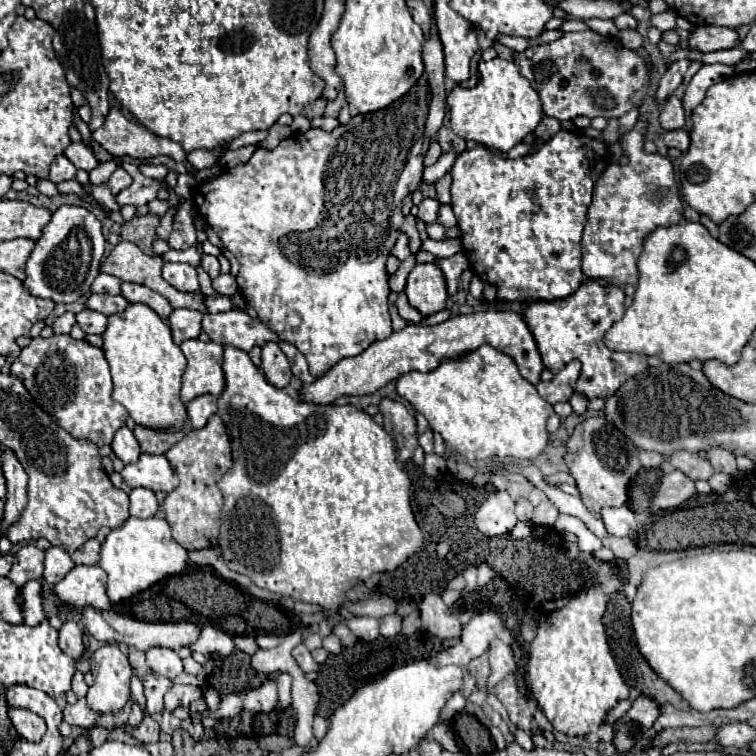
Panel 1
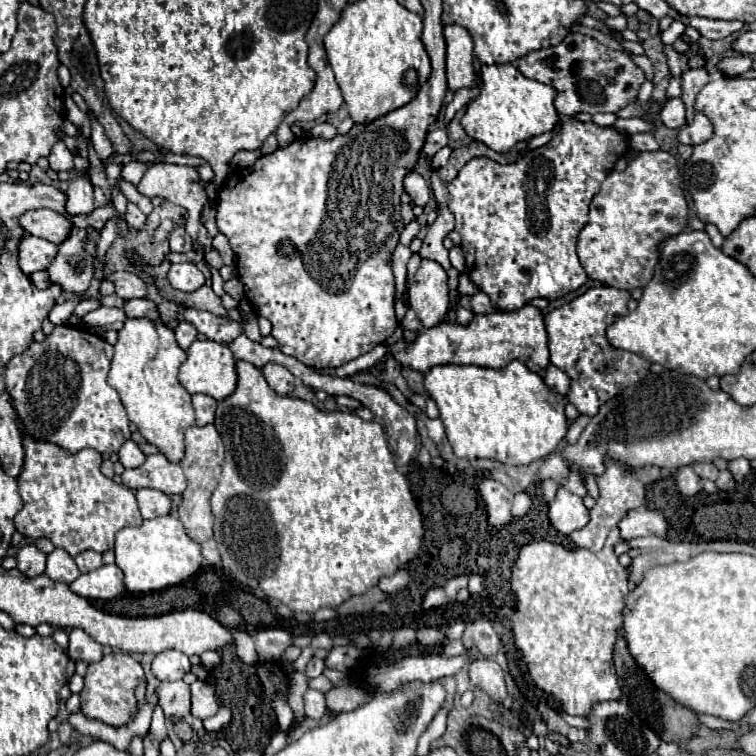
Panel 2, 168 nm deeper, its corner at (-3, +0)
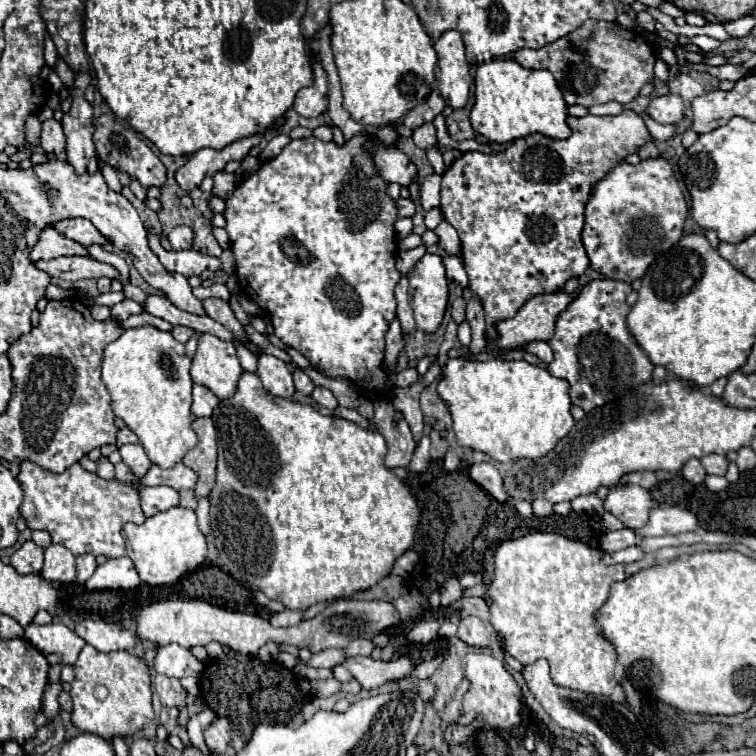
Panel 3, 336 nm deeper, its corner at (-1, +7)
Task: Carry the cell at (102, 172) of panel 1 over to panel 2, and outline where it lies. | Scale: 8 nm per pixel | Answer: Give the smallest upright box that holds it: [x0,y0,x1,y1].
[121,161,147,185]

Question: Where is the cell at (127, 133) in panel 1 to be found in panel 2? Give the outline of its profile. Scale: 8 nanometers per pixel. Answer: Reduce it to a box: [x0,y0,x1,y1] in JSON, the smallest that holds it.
[91,119,113,161]

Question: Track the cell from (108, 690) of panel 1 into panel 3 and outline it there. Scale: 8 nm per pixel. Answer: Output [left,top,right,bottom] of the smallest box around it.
[71,646,153,740]

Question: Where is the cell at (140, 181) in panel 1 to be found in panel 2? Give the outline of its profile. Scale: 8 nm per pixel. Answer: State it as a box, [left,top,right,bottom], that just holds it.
[137,163,207,253]

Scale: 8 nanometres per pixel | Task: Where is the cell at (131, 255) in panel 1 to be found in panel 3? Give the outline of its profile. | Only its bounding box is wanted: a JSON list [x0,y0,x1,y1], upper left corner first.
[203,298,249,342]

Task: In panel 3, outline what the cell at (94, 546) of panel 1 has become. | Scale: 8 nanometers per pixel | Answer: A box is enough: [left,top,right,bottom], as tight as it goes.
[77,554,97,584]

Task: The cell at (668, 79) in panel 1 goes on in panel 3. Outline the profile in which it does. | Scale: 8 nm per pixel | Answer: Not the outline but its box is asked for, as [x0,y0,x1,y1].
[583,158,687,282]

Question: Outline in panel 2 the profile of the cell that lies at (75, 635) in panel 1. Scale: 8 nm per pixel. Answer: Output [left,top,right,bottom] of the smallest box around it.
[69,629,103,663]

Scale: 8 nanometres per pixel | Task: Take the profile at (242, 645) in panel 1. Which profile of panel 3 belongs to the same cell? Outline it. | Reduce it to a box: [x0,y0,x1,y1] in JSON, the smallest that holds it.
[269,610,303,626]

